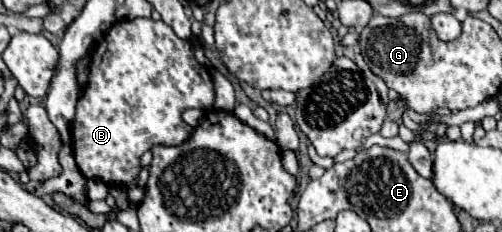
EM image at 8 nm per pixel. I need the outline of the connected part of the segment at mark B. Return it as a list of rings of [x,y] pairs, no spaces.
[[[145,17],[113,23],[105,39],[93,51],[89,81],[77,103],[73,123],[73,155],[81,175],[85,179],[97,179],[105,185],[123,185],[127,189],[135,187],[141,171],[141,155],[153,145],[185,143],[191,137],[193,127],[183,121],[183,111],[211,107],[213,101],[215,89],[209,71],[195,61],[191,43],[175,37],[169,25]]]

